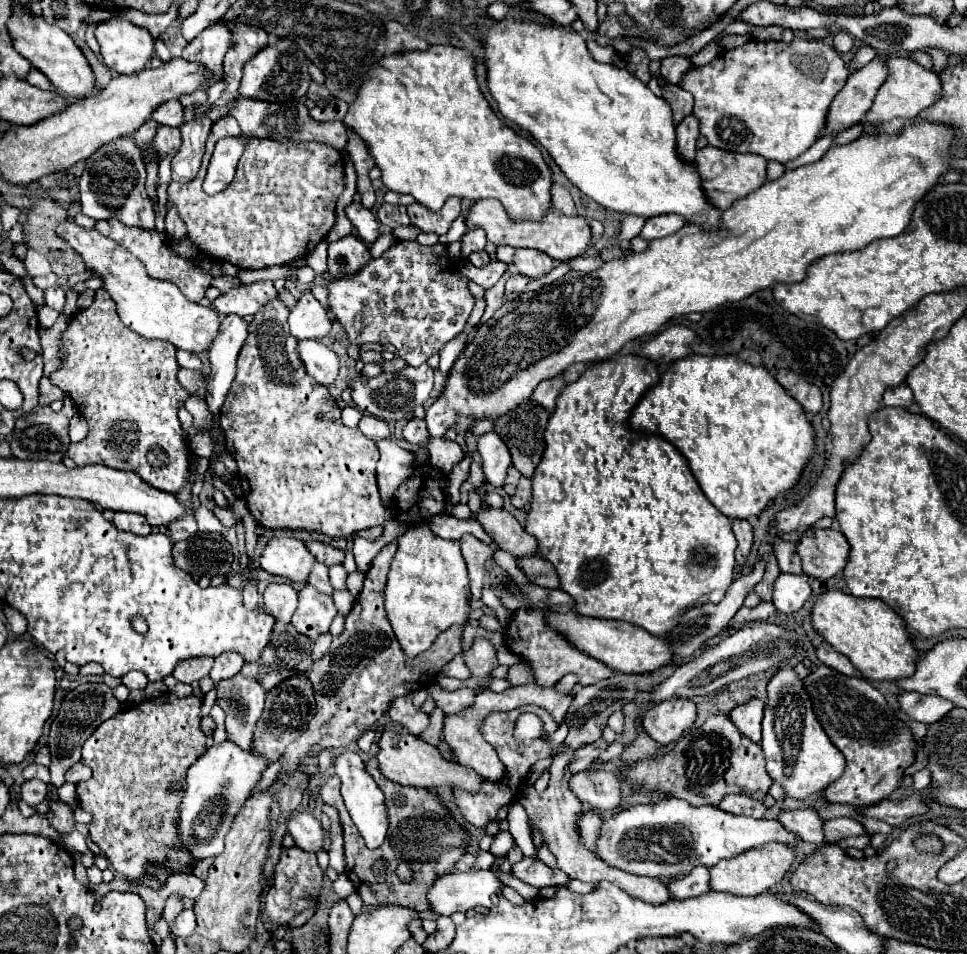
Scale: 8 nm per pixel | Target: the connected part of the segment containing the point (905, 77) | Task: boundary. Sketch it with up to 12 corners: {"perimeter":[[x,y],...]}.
{"perimeter":[[888,58],[888,78],[864,120],[880,134],[888,120],[918,116],[942,96],[940,76]]}

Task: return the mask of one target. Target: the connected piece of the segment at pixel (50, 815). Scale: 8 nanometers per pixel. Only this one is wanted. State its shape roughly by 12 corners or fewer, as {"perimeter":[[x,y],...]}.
{"perimeter":[[50,800],[46,818],[60,834],[74,830],[72,810]]}

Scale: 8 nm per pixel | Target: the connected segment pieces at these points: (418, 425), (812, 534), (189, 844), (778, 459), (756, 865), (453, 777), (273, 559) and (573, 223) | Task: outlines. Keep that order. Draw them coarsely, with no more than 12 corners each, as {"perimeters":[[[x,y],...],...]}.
{"perimeters":[[[422,418],[408,420],[404,440],[424,444],[430,438]],[[810,528],[796,546],[804,574],[828,580],[848,560],[836,528]],[[226,740],[188,768],[180,848],[222,852],[268,762]],[[738,356],[676,360],[630,414],[716,510],[758,516],[814,452]],[[770,842],[710,868],[710,888],[764,894],[796,850]],[[388,722],[380,772],[402,786],[478,790],[484,780]],[[274,536],[260,556],[262,570],[306,582],[316,560],[304,542]],[[498,200],[466,216],[490,242],[536,248],[568,262],[592,246],[590,222],[554,206],[542,220],[512,220]]]}

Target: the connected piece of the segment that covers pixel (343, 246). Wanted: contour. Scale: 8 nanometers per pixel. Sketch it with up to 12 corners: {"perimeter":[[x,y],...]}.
{"perimeter":[[354,234],[328,244],[328,274],[350,276],[370,260]]}

